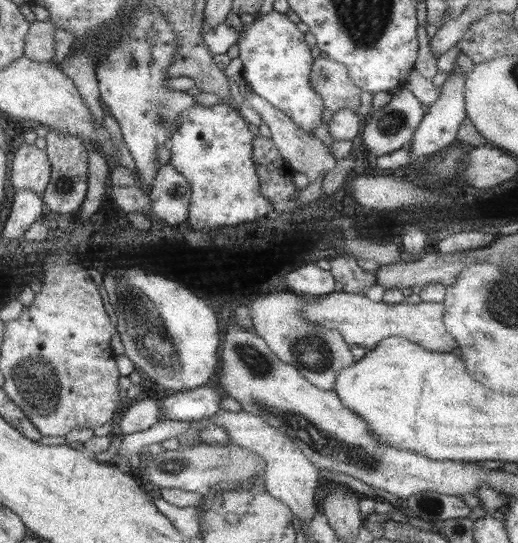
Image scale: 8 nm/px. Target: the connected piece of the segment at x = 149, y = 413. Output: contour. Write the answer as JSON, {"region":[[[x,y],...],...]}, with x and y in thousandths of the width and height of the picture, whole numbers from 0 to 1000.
{"region":[[[264,733],[236,766],[230,779],[232,796],[237,801],[261,799],[295,785],[305,775],[301,738],[290,733]]]}

